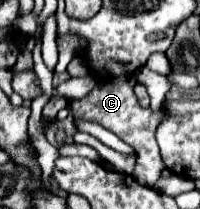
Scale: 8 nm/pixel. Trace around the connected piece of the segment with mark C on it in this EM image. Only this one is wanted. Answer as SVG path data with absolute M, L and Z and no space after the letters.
M134 74L100 80L90 90L88 96L84 96L80 100L70 100L70 110L72 110L72 114L76 118L92 120L92 122L102 124L106 130L114 132L122 142L132 146L136 150L137 158L133 172L134 178L142 186L154 187L156 181L160 178L160 172L166 168L160 154L158 142L156 142L156 128L168 114L164 110L152 112L150 108L142 108L138 104L138 98L136 98L132 88L134 88Z

